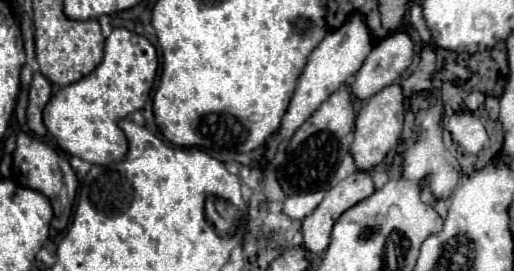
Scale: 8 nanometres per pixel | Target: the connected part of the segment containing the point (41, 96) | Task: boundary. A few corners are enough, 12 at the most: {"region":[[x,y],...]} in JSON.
{"region":[[34,72],[28,92],[28,128],[36,136],[46,134],[42,112],[52,86]]}

